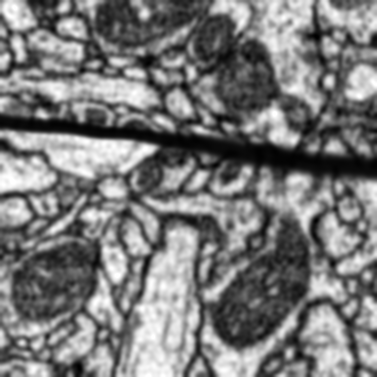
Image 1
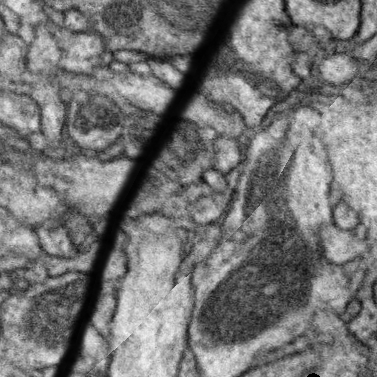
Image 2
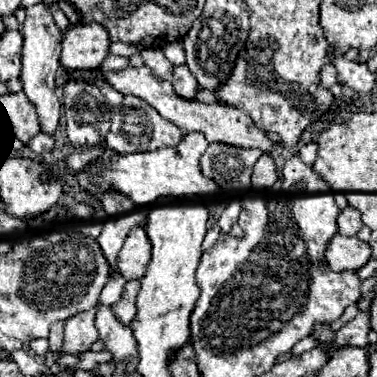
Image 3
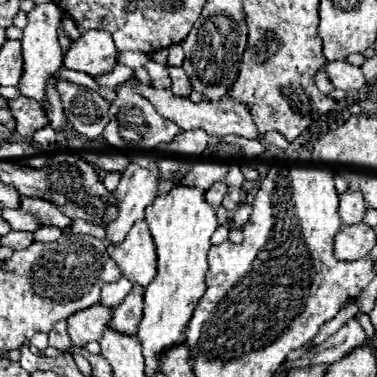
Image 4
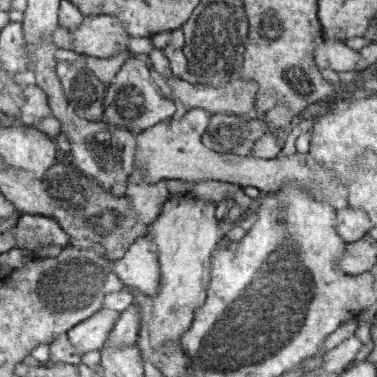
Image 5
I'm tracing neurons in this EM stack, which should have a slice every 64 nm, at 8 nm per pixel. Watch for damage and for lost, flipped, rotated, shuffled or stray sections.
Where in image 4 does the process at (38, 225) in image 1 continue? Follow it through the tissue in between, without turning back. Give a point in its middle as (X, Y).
(18, 239)

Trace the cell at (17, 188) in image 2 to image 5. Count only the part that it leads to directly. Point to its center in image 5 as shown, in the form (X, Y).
(30, 148)

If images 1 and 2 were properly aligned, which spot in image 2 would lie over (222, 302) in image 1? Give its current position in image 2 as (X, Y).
(212, 299)

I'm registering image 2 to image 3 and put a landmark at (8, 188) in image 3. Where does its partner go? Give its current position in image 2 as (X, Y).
(11, 184)

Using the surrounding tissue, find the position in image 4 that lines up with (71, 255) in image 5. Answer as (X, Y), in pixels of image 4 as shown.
(71, 238)

